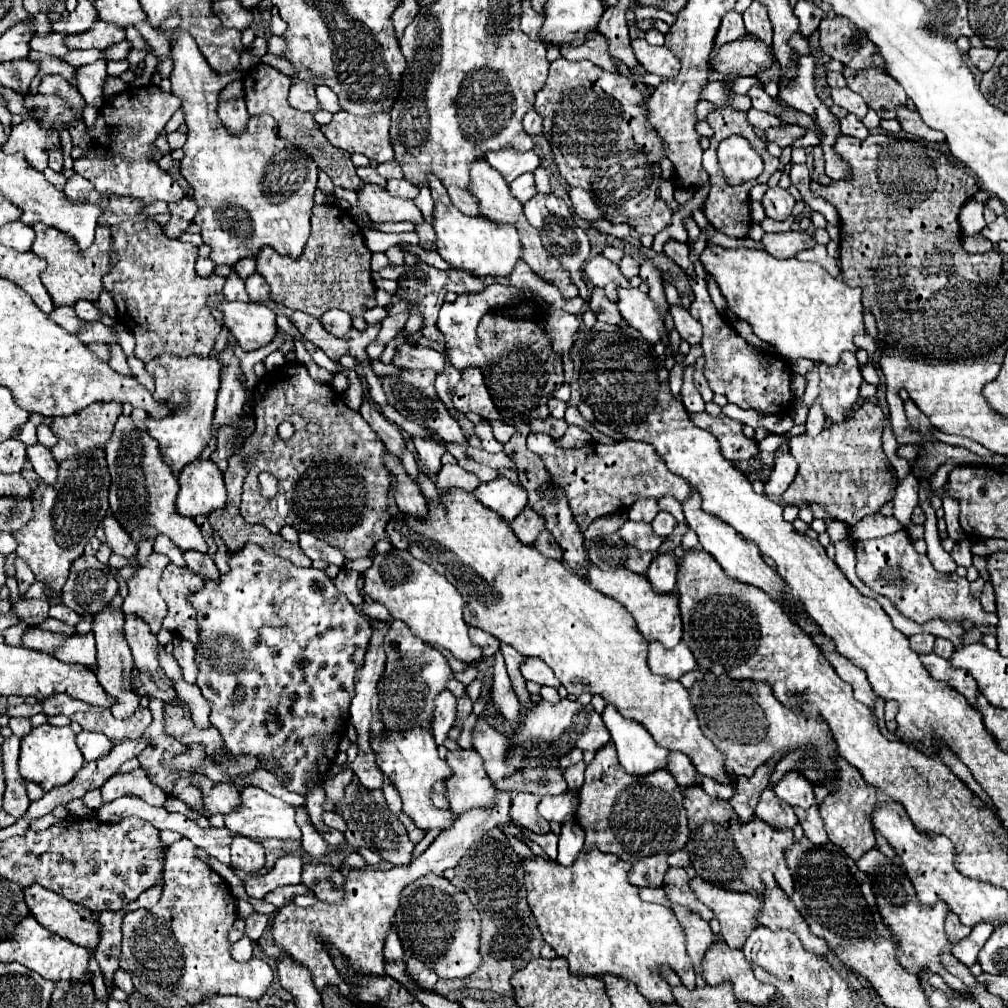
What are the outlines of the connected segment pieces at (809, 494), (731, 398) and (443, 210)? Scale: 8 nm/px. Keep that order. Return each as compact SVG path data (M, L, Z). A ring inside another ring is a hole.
M866 402L846 422L826 426L816 438L806 434L790 438L790 454L798 462L798 474L788 490L782 494L784 504L800 506L816 502L832 518L852 526L868 514L876 514L886 502L894 498L898 486L894 468L882 450L884 414L880 406Z
M710 226L708 230L701 231L690 250L690 260L694 264L696 276L690 280L692 292L694 292L694 302L690 306L690 314L702 324L704 336L702 336L702 350L706 356L706 378L710 382L710 388L718 394L724 394L728 402L740 406L740 408L754 408L762 414L778 414L786 410L786 406L792 402L792 388L790 388L790 368L788 362L782 360L780 356L768 354L768 352L758 352L754 346L750 346L716 310L712 304L712 298L708 294L708 280L704 266L700 264L698 256L707 246L707 241L715 229Z
M430 174L430 190L434 198L434 230L438 254L456 270L466 270L476 278L508 278L522 260L522 242L514 226L498 226L488 218L472 218L452 206L442 182Z

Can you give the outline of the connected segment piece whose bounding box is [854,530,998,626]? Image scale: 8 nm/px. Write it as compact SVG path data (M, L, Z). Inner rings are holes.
M898 530L882 538L874 538L874 540L854 542L854 550L858 560L856 562L858 578L876 594L890 598L896 610L908 620L918 624L926 622L928 618L930 620L940 618L940 620L958 622L958 624L966 620L972 626L998 624L998 616L986 612L980 600L970 594L970 582L958 574L942 574L934 570L934 566L928 562L928 556L914 552L912 542L904 530Z

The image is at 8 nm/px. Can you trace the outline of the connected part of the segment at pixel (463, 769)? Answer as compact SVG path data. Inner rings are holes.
M454 750L448 754L452 778L446 780L450 790L450 810L464 814L472 808L492 810L496 788L488 780L482 756L476 750Z

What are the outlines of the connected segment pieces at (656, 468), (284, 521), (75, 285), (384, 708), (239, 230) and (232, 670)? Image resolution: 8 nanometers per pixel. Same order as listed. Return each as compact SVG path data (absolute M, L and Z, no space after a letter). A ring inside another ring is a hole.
M530 434L528 448L544 460L552 480L564 490L574 522L580 526L580 530L606 514L626 512L638 498L660 500L664 496L674 496L676 500L684 502L692 492L686 480L672 474L666 464L658 460L654 448L646 442L622 440L616 444L588 444L584 448L564 450L554 446L554 440L548 434Z
M286 362L284 366L268 372L256 384L252 396L256 430L240 450L240 454L250 462L240 506L242 518L248 524L262 524L274 534L278 534L284 526L294 526L298 532L310 532L330 546L342 550L348 560L368 556L370 548L378 540L386 538L386 522L390 520L390 514L386 512L386 486L390 484L390 472L384 466L384 442L378 438L378 434L374 434L360 412L350 410L342 396L336 396L332 386L314 382L308 376L308 370L298 362ZM282 420L292 422L296 428L290 440L278 438L276 430ZM254 450L262 450L262 454L254 456ZM260 472L268 472L278 480L278 494L274 498L262 498L258 482Z
M34 224L32 226L36 232L36 240L32 244L32 252L38 254L40 258L44 258L48 262L48 268L40 274L42 284L46 286L48 294L54 300L54 306L74 306L76 300L96 300L102 292L102 278L112 270L112 236L110 230L106 226L98 226L96 230L96 240L92 242L92 246L86 252L80 252L78 246L74 246L74 242L70 242L66 238L66 234L50 228L50 226L42 226L42 224Z
M392 620L390 630L384 636L386 670L378 682L378 708L386 730L428 728L434 720L434 700L446 690L446 684L454 680L454 672L442 652L424 644L410 632L404 622Z
M180 34L178 42L172 46L172 60L174 70L170 74L172 92L180 98L182 110L186 116L188 126L188 140L184 144L184 158L180 160L180 172L194 188L194 198L198 204L198 214L194 216L194 224L202 228L204 244L210 246L210 258L216 264L236 264L242 258L256 258L262 246L274 248L278 254L288 256L292 260L298 260L304 252L306 240L310 236L310 216L314 206L314 192L316 192L316 180L318 170L314 166L314 160L304 152L286 142L278 136L278 126L274 118L270 116L250 116L246 134L232 136L222 130L216 114L216 100L218 92L234 80L242 80L244 72L234 70L229 74L214 74L210 66L206 66L206 60L202 58L202 52L198 50L198 44L190 34Z
M248 544L244 546L238 554L230 554L230 572L220 576L220 582L206 582L204 588L200 592L194 592L188 596L190 604L198 610L198 626L200 626L200 644L196 648L196 662L200 668L198 674L198 688L202 690L202 696L208 700L210 704L210 722L220 730L222 738L226 738L226 746L230 746L232 754L238 756L250 756L250 758L258 758L258 762L270 772L274 774L286 790L302 794L304 798L316 788L322 786L326 792L326 798L334 804L334 812L336 808L342 806L344 800L344 788L352 782L352 772L342 772L336 776L328 776L328 770L332 766L332 760L338 754L338 744L348 728L348 718L350 718L350 698L354 698L354 682L356 682L356 672L362 668L364 664L364 652L368 648L370 636L372 636L372 628L370 624L356 614L354 606L348 602L348 598L332 584L332 580L316 568L298 568L294 566L290 560L284 560L276 554L268 554L264 552L260 546L256 544Z

